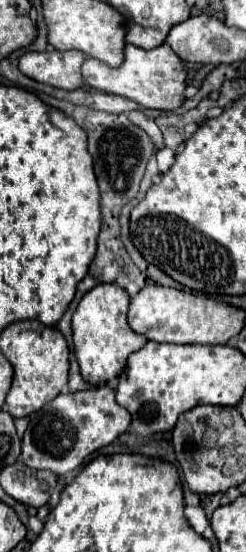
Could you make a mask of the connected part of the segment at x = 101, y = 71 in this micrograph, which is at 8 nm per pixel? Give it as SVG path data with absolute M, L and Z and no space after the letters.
M166 43L150 51L140 49L136 45L126 45L126 59L116 69L108 67L98 59L86 59L82 65L82 75L84 75L84 83L88 83L90 87L128 97L148 109L172 111L184 103L186 67L184 67L184 61Z

